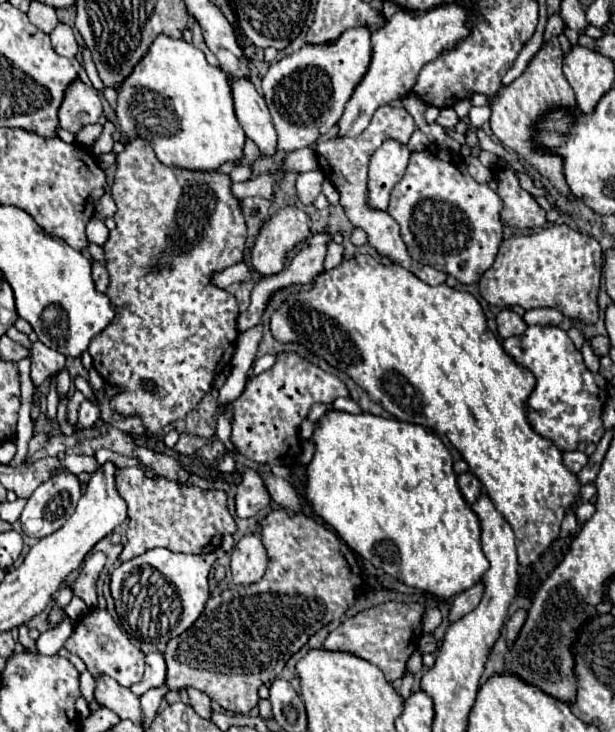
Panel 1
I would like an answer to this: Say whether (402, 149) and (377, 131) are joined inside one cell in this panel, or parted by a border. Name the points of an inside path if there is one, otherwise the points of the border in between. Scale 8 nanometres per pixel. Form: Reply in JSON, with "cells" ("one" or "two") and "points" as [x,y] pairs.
{"cells":"two","points":[[387,210],[375,209],[368,204],[369,161],[372,154],[388,138],[395,138],[402,142],[402,144],[407,144]]}

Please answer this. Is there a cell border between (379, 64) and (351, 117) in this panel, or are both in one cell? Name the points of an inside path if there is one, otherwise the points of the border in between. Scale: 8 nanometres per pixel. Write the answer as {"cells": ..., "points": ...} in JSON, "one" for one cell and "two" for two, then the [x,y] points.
{"cells":"one","points":[[354,109]]}

